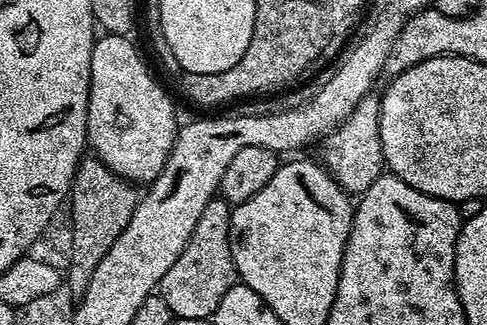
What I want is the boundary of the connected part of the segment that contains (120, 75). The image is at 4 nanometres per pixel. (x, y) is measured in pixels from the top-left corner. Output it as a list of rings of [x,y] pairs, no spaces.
[[[100,34],[93,45],[91,62],[91,88],[87,110],[87,141],[94,158],[100,159],[113,173],[128,183],[150,185],[161,173],[165,161],[175,144],[175,136],[181,126],[175,120],[175,107],[167,91],[151,76],[145,60],[139,56],[132,40],[125,35]]]

